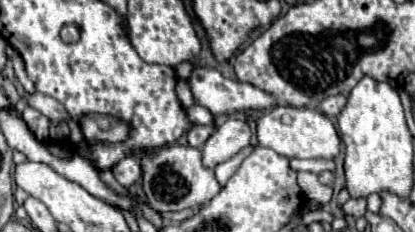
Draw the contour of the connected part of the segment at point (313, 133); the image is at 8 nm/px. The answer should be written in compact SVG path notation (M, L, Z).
M276 107L274 111L260 115L256 121L256 137L262 147L270 147L288 159L334 159L340 153L340 137L334 123L324 113L308 107Z

